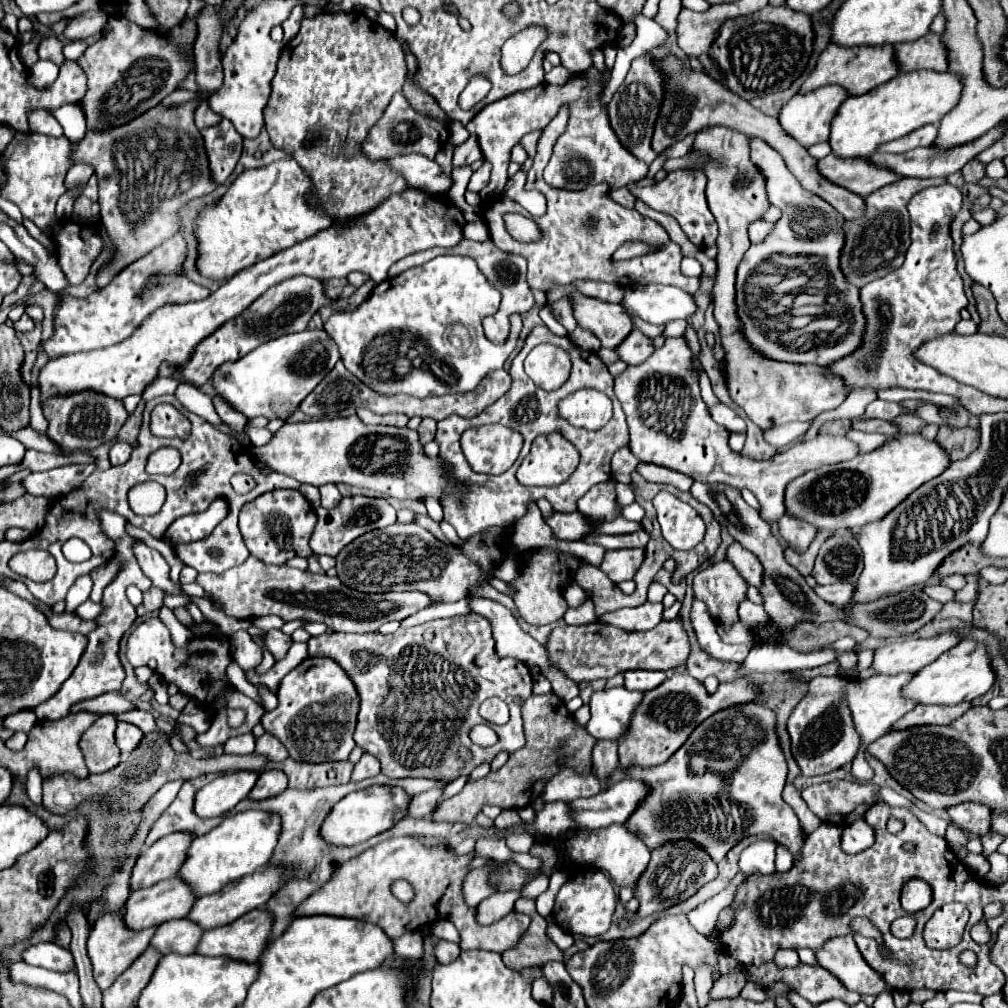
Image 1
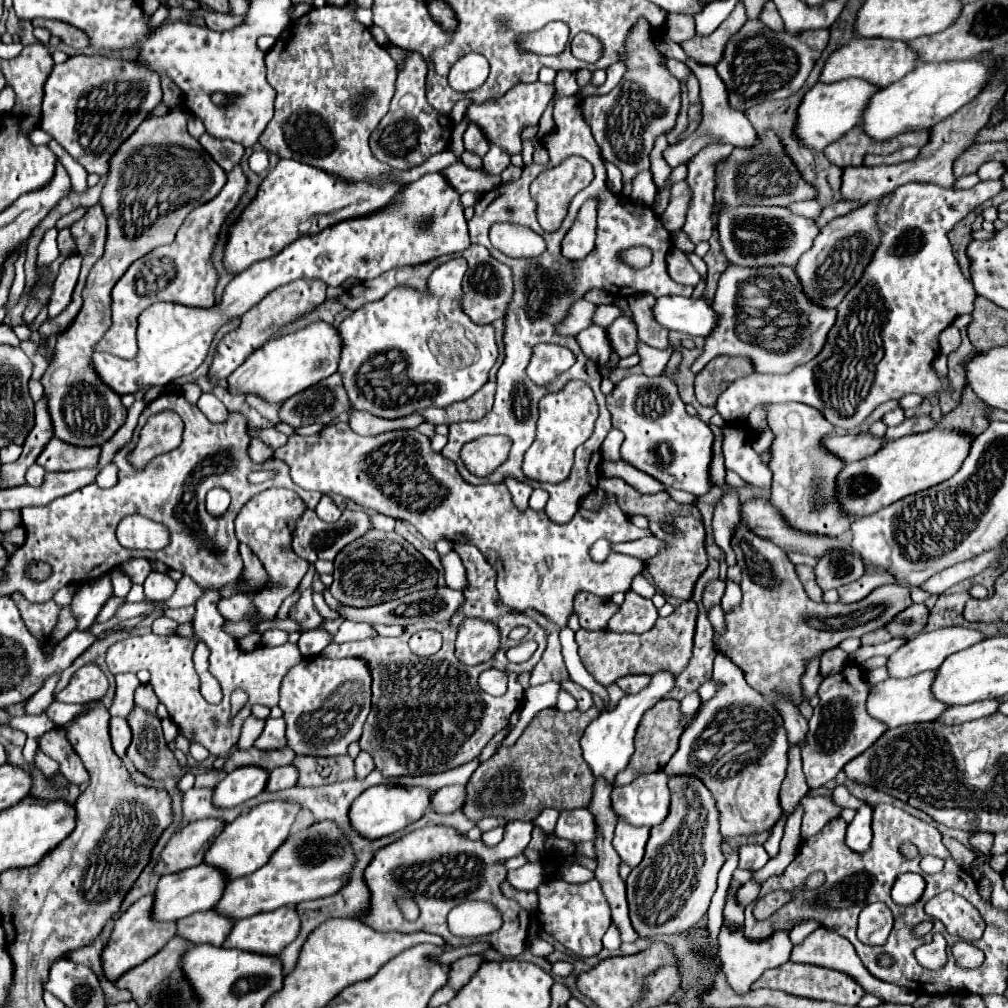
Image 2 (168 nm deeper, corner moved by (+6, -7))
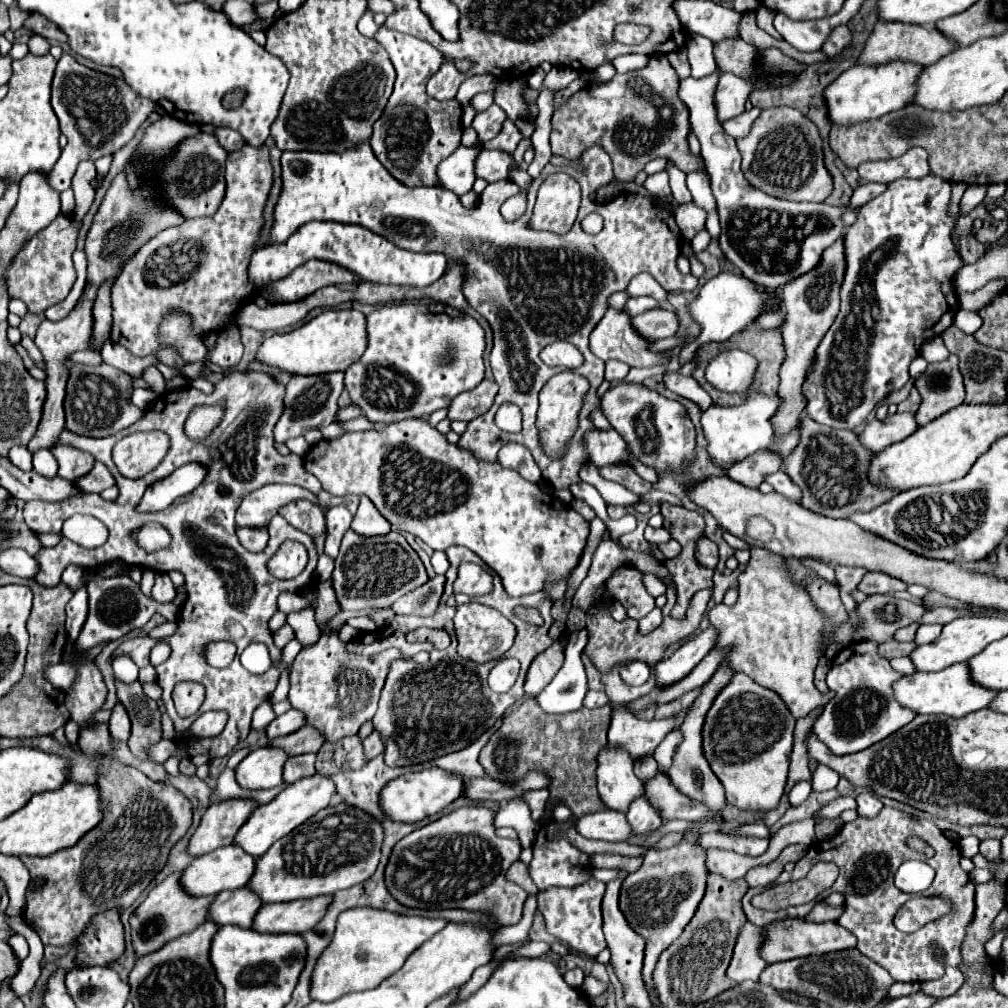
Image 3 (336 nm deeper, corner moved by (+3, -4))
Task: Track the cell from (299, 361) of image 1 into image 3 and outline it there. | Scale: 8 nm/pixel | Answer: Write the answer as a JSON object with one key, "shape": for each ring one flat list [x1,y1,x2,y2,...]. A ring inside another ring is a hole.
{"shape":[[341,308,341,310,325,310,291,332,265,338,265,342,259,348,257,360,289,370,291,374,309,376,335,370,345,372,355,360,363,356,365,348,367,348,365,314,355,308]]}

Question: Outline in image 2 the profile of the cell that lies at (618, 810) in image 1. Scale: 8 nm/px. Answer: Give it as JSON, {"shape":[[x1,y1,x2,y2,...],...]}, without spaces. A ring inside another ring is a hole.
{"shape":[[664,771,640,775,630,785,614,787,612,791,612,809,618,819,630,825,654,827,664,821,668,815,670,791,668,777]]}

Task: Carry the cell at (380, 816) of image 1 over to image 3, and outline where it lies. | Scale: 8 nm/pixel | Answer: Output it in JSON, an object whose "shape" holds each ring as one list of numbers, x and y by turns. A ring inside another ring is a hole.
{"shape":[[425,768,421,772,409,772,395,778,391,784,387,784,387,788,383,788,381,792,383,812,391,816,395,822,419,822,423,818,441,812,445,806,457,800,463,794,463,786,465,778,461,774,453,774,441,768]]}

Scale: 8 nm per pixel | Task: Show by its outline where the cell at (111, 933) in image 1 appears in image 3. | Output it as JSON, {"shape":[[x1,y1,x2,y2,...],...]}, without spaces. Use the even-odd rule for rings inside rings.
{"shape":[[181,872,167,876,159,886,155,886,151,890,151,894,145,898,145,902,129,918,133,946,135,946,137,954,143,956,143,954,155,952,161,946,165,946,169,940,193,932,197,926,201,926,207,920,207,912,209,912,209,906,213,900,215,900,215,896,197,898,197,896,189,896,187,892,183,892]]}

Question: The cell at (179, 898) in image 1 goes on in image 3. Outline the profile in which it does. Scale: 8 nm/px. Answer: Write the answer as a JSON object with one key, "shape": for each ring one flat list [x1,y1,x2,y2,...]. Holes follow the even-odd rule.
{"shape":[[229,844,229,846,217,848,215,852,195,858,193,864,183,870,181,884,193,896,213,896,223,890,235,890,235,888,247,886,253,872,255,872,255,858,251,854,247,854,241,846]]}

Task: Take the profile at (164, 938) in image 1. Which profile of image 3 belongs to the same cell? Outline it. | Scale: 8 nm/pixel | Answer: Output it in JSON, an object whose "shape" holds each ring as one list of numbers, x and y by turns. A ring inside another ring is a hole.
{"shape":[[249,886,221,892,211,904,209,918,213,918,219,926,223,924,239,924,241,928,249,928,257,910,261,908,259,896]]}

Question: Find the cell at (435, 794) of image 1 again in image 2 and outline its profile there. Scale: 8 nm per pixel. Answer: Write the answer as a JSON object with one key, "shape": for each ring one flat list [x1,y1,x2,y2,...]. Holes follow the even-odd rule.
{"shape":[[450,785,450,787,442,787,440,791,436,791,430,797,430,809,434,813,454,813,462,807,464,803,464,785]]}

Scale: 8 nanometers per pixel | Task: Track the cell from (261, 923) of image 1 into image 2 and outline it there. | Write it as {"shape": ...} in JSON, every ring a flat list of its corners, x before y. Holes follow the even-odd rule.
{"shape":[[280,907,234,923,222,947,256,955,278,955,290,941,296,939,298,929,300,919,294,907]]}

